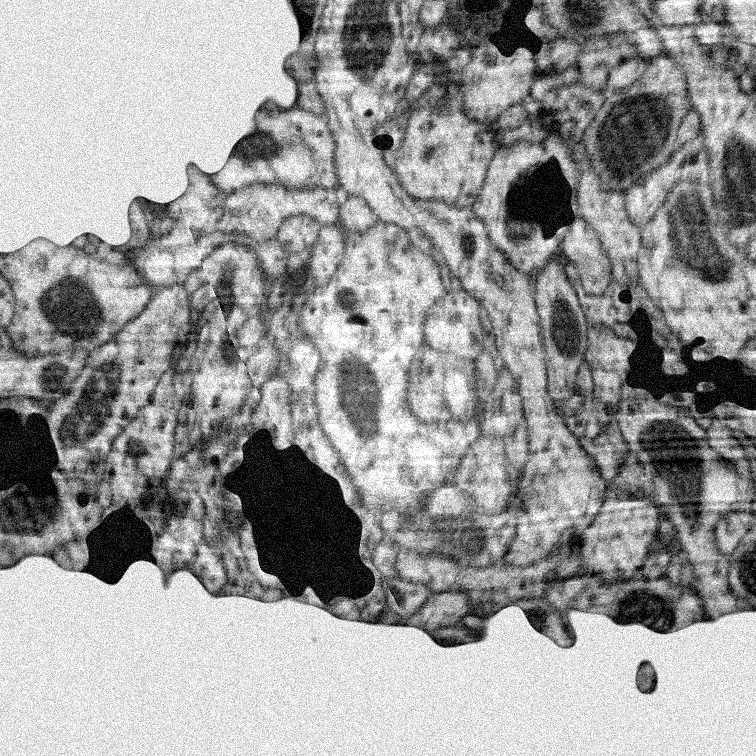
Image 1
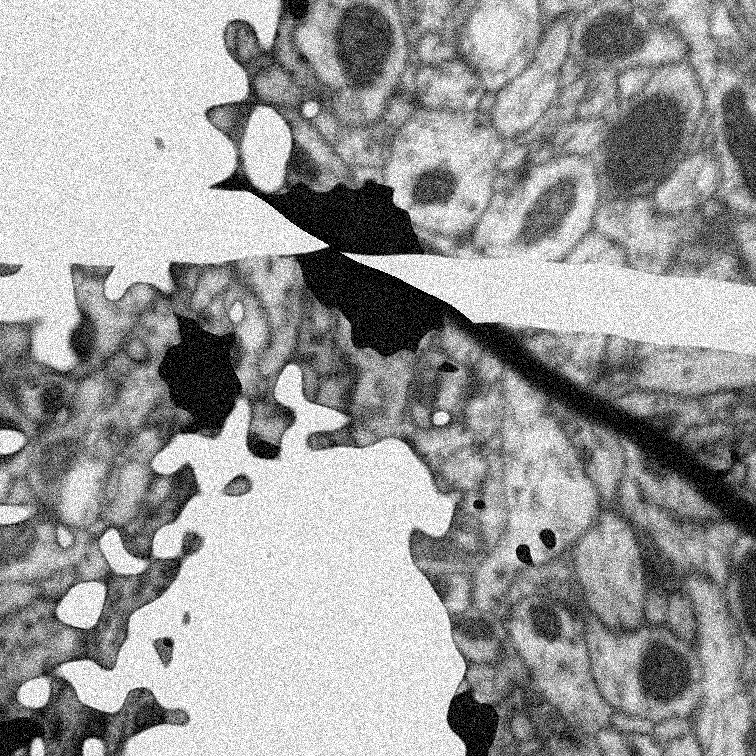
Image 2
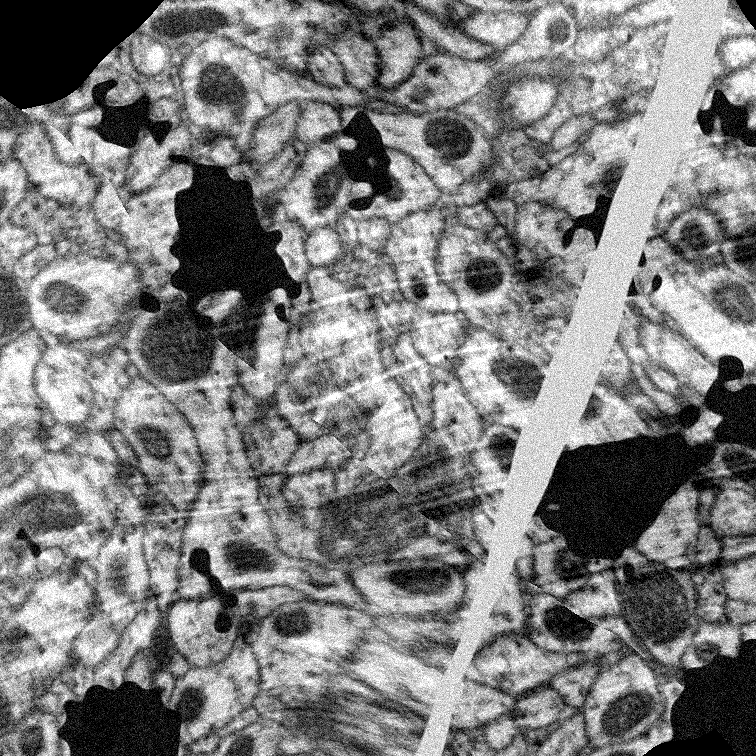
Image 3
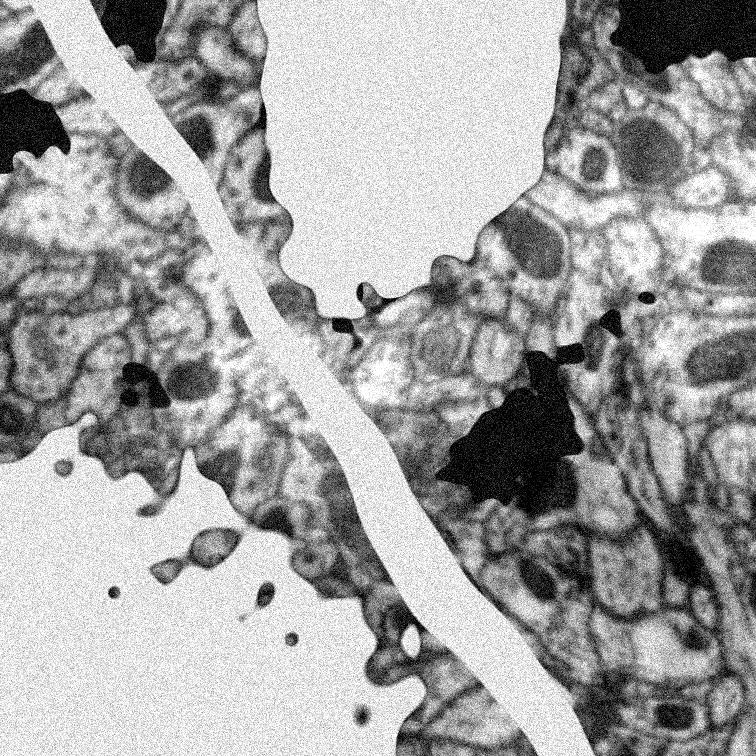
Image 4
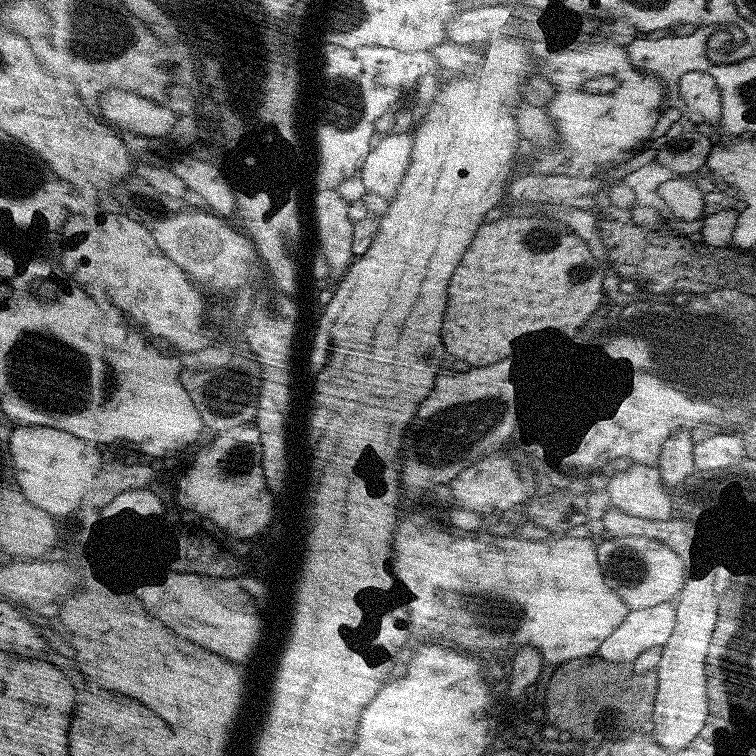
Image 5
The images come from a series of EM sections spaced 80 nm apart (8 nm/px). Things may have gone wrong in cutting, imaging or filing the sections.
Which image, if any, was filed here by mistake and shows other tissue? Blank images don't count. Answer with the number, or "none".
5

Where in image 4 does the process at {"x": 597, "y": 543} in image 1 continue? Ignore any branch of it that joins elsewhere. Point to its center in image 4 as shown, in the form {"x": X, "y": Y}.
{"x": 625, "y": 576}

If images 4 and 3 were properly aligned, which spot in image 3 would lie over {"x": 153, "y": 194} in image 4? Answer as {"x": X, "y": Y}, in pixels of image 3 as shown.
{"x": 454, "y": 155}

